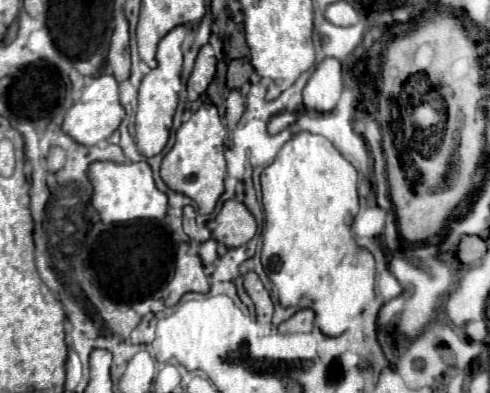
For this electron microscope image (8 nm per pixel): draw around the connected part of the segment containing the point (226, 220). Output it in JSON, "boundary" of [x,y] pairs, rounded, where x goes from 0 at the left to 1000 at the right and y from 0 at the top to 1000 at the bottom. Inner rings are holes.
{"boundary":[[[459,509],[455,529],[439,550],[435,601],[463,631],[504,621],[524,590],[524,565],[500,519],[484,509]]]}

